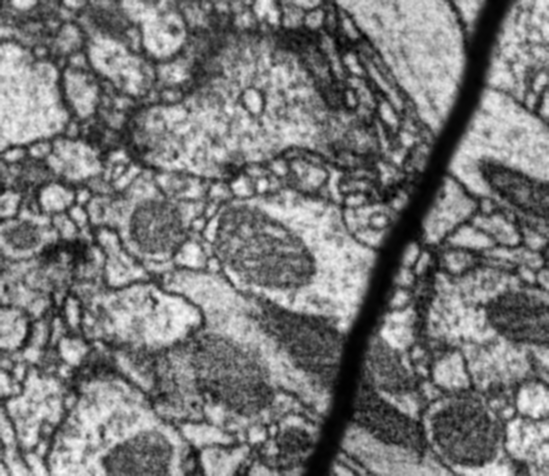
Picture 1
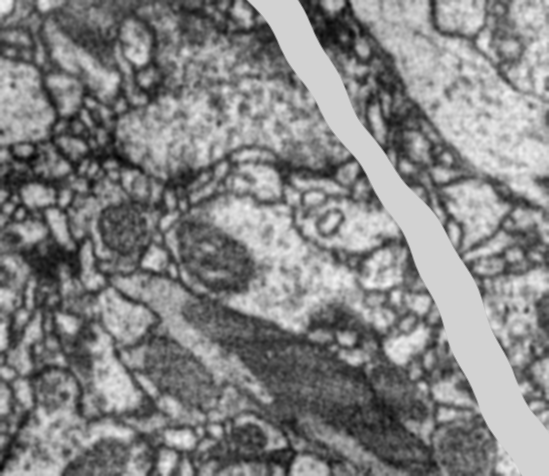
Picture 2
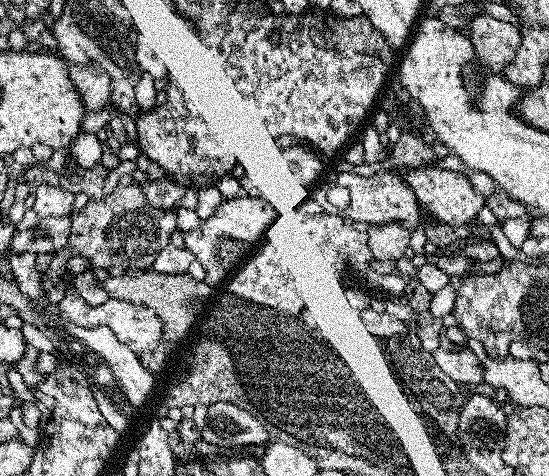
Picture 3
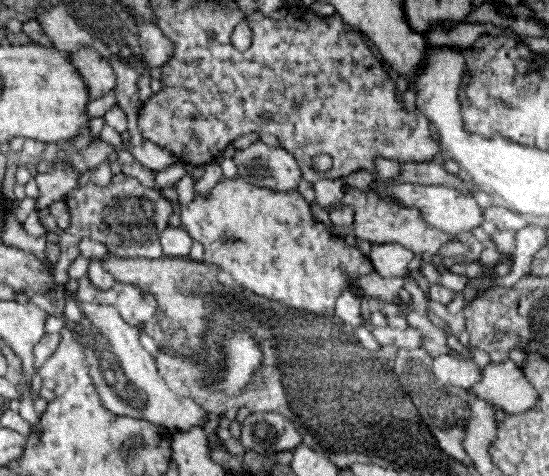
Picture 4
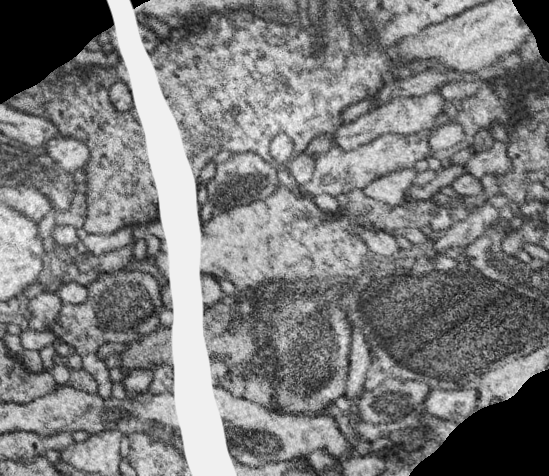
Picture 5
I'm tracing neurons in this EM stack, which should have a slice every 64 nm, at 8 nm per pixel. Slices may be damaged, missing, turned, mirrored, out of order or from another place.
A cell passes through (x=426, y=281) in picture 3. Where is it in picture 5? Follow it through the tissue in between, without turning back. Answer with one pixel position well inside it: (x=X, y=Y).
(x=466, y=184)

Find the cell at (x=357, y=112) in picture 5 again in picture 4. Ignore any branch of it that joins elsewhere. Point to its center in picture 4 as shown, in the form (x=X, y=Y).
(x=385, y=169)

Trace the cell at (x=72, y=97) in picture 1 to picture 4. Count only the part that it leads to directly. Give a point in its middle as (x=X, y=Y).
(x=96, y=71)

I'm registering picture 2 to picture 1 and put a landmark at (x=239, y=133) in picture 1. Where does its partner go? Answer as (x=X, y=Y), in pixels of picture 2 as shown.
(x=201, y=137)

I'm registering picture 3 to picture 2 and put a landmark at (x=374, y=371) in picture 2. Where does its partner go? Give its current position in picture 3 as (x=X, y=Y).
(x=390, y=344)

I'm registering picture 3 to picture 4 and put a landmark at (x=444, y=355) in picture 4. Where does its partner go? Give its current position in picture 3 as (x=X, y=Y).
(x=441, y=342)

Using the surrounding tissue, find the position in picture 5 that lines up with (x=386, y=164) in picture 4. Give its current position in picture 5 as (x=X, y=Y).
(x=337, y=110)

